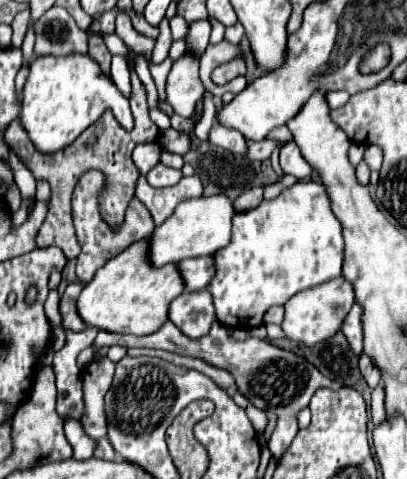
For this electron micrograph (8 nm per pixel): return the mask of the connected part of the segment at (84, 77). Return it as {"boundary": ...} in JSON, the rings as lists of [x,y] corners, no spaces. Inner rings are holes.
{"boundary":[[[82,54],[72,56],[42,56],[30,64],[30,74],[22,90],[20,122],[34,148],[42,154],[54,154],[70,146],[90,124],[94,124],[102,112],[110,108],[124,130],[132,130],[134,118],[128,100],[120,90],[100,72],[100,66]]]}

